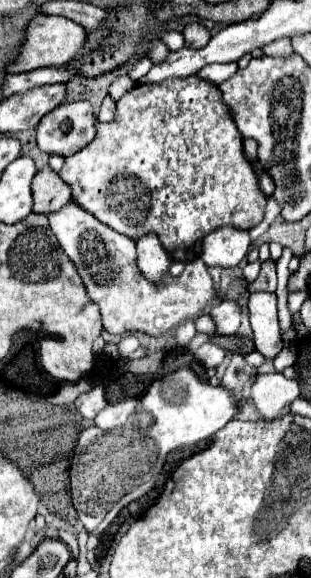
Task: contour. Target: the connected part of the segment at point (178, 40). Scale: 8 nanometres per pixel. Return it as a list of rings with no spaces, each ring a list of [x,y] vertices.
[[[168,32],[168,34],[162,36],[162,40],[164,40],[164,44],[166,44],[172,52],[176,52],[176,50],[180,50],[180,48],[184,46],[184,36],[182,36],[180,32]]]

